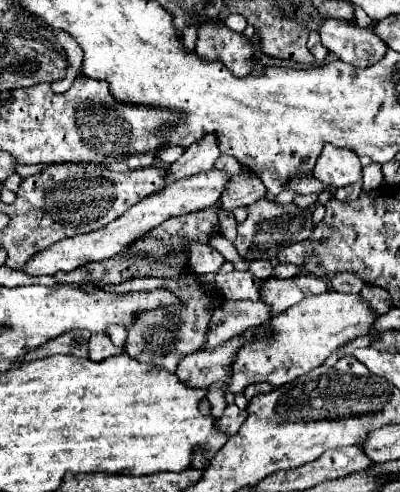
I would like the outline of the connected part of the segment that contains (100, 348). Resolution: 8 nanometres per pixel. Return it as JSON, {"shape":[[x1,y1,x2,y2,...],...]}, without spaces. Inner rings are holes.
{"shape":[[94,333,90,337,90,359,92,361,104,361,112,355,120,355,122,349,116,347,108,335,102,335,102,333]]}

